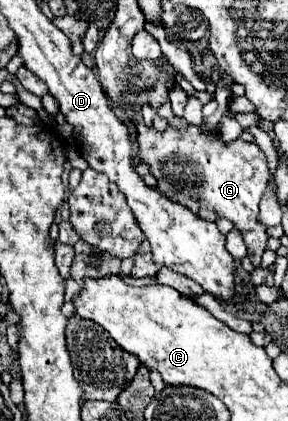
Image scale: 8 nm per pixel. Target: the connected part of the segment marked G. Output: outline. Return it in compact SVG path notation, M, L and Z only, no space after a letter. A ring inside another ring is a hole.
M141 117L137 119L137 141L139 157L149 163L151 173L157 179L157 189L207 221L219 217L229 219L241 231L253 267L261 267L261 255L267 249L269 235L257 215L261 195L269 181L269 167L257 143L237 139L225 145L219 135L201 135L199 127L193 125L187 131L177 131L173 127L155 131L149 129Z

